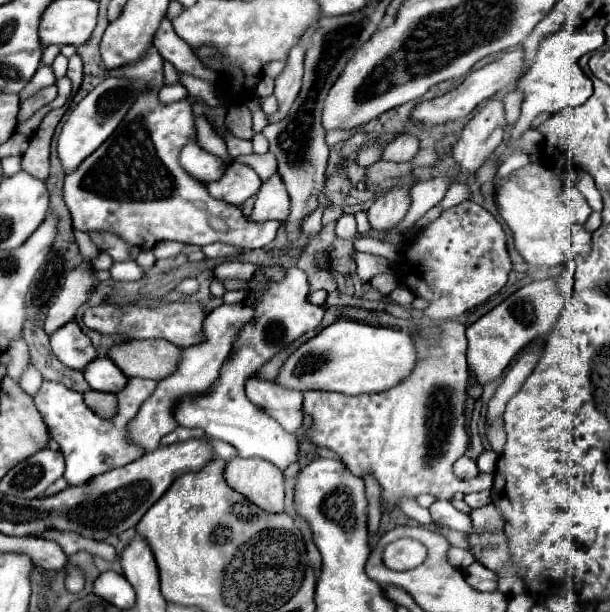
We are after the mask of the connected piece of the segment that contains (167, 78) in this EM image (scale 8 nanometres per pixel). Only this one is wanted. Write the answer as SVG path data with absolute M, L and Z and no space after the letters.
M168 61L163 63L164 84L171 85L180 83L180 76L176 68Z

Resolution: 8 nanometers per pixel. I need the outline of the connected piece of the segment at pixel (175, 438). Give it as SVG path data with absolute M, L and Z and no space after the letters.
M178 426L174 432L170 432L168 436L164 436L162 438L162 442L160 444L174 444L174 442L182 442L182 440L190 440L190 438L202 438L204 436L204 430L200 428L182 428L182 426Z

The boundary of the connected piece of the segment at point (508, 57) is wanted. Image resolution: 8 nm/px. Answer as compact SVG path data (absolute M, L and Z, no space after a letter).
M512 50L512 52L504 54L500 60L492 62L492 64L480 68L480 70L474 70L456 90L446 92L446 94L442 94L442 96L438 96L438 98L432 98L432 100L428 100L428 102L420 102L420 104L410 112L410 120L412 120L416 126L428 130L428 128L442 126L442 124L448 124L448 122L454 122L454 120L458 120L458 118L468 116L480 102L484 102L484 100L496 96L508 82L512 82L512 80L518 76L518 70L520 70L520 66L522 66L522 58L524 58L524 56L522 56L522 50Z

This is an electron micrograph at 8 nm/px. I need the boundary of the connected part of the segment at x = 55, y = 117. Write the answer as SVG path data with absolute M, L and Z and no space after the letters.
M62 106L60 110L48 112L42 120L40 126L33 134L29 146L21 160L21 169L34 178L46 180L50 174L50 142L54 136L54 130L64 116L68 106Z

